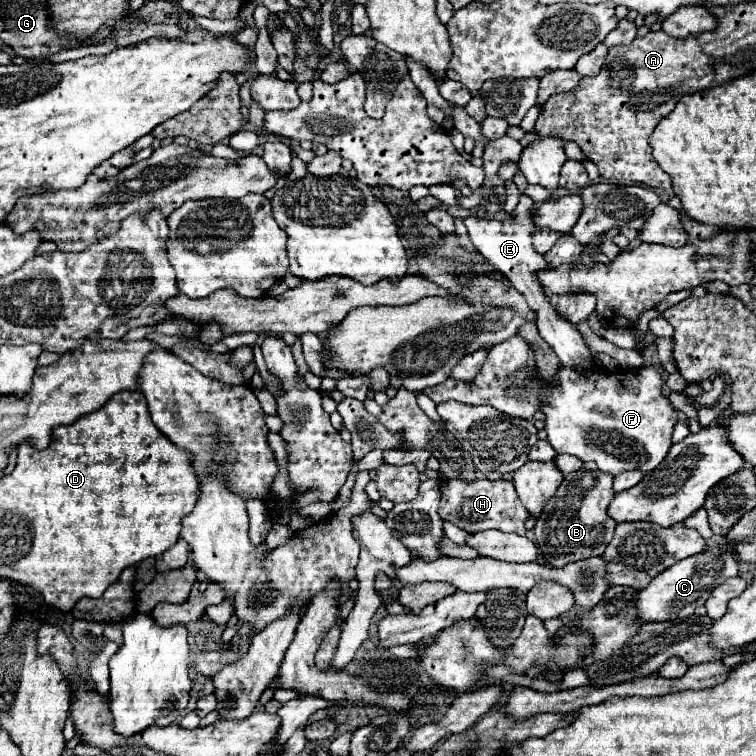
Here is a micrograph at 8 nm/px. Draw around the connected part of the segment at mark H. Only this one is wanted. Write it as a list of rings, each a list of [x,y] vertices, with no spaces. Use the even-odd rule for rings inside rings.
[[[443,480],[441,482],[441,502],[439,502],[439,516],[445,522],[453,522],[455,526],[475,534],[483,530],[503,530],[503,532],[517,532],[527,534],[525,522],[531,518],[525,506],[519,502],[513,482],[507,480],[477,480],[473,484],[459,482],[459,480]]]

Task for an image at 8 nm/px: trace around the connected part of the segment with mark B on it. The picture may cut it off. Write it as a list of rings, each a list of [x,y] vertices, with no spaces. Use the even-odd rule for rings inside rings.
[[[583,462],[577,476],[579,478],[573,478],[573,474],[565,476],[563,484],[547,502],[535,524],[535,542],[543,554],[543,562],[555,568],[565,566],[567,562],[601,556],[617,526],[617,522],[607,514],[607,508],[615,496],[613,474],[601,472],[595,462]]]

